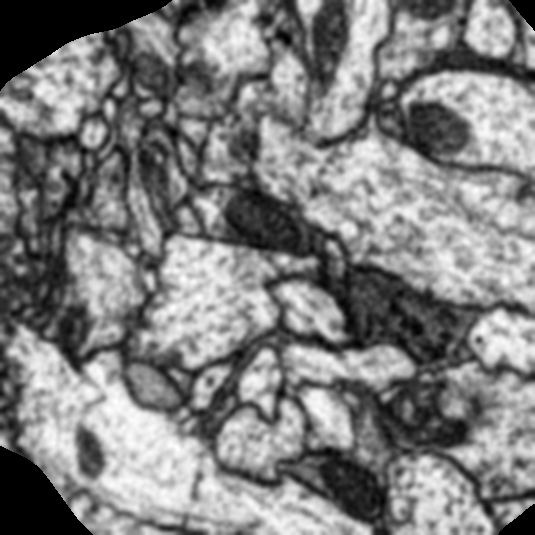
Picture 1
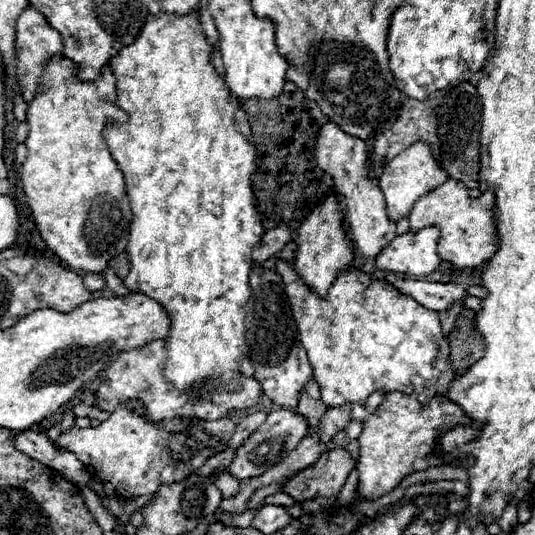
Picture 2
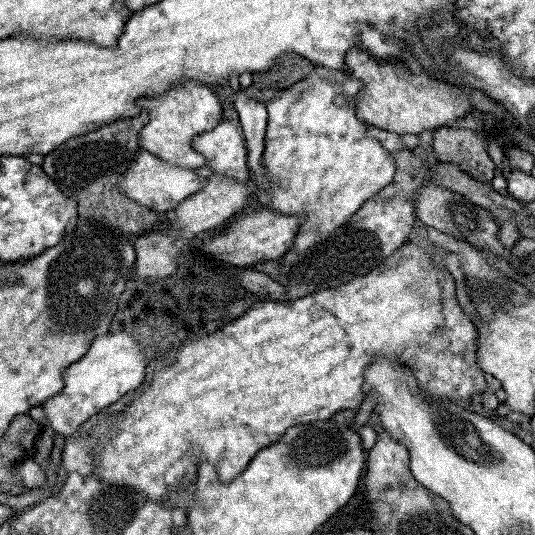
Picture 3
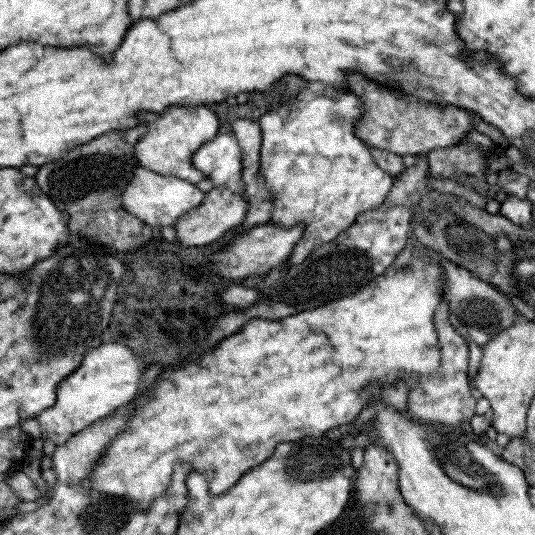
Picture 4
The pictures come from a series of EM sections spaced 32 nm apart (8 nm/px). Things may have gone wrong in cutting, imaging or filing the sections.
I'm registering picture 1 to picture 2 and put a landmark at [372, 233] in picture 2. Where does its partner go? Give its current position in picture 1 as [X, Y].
[294, 358]

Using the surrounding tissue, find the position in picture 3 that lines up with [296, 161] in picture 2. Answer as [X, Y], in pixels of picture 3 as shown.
[180, 295]

